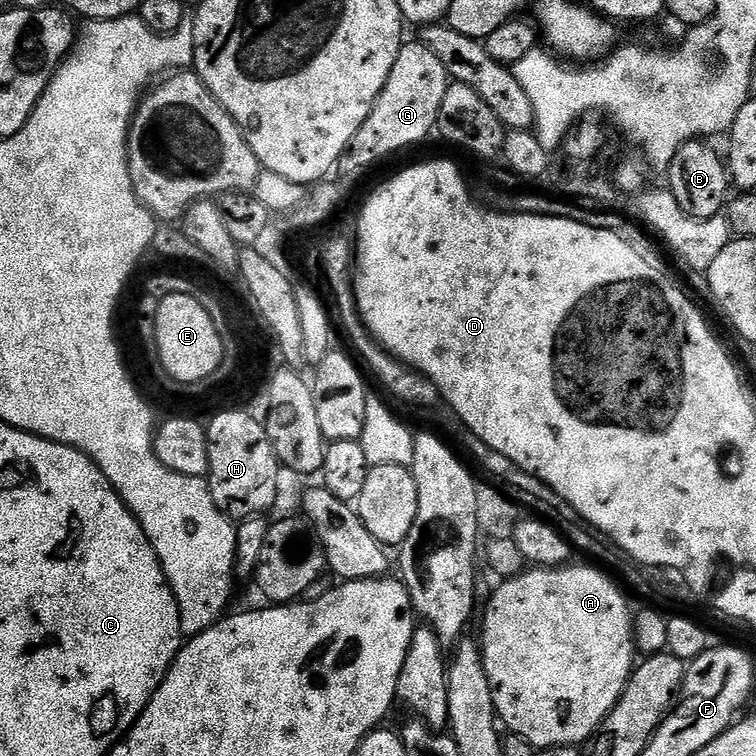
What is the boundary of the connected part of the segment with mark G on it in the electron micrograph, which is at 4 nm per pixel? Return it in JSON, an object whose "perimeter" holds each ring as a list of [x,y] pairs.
{"perimeter":[[[422,42],[408,43],[401,43],[398,58],[394,58],[394,70],[390,70],[390,78],[386,78],[386,86],[382,86],[366,122],[362,122],[358,134],[354,134],[352,145],[341,156],[338,165],[341,173],[364,172],[371,164],[411,144],[422,143],[437,127],[442,98],[446,98],[450,83],[448,71],[442,62],[438,62],[438,54],[434,54],[434,50]]]}

